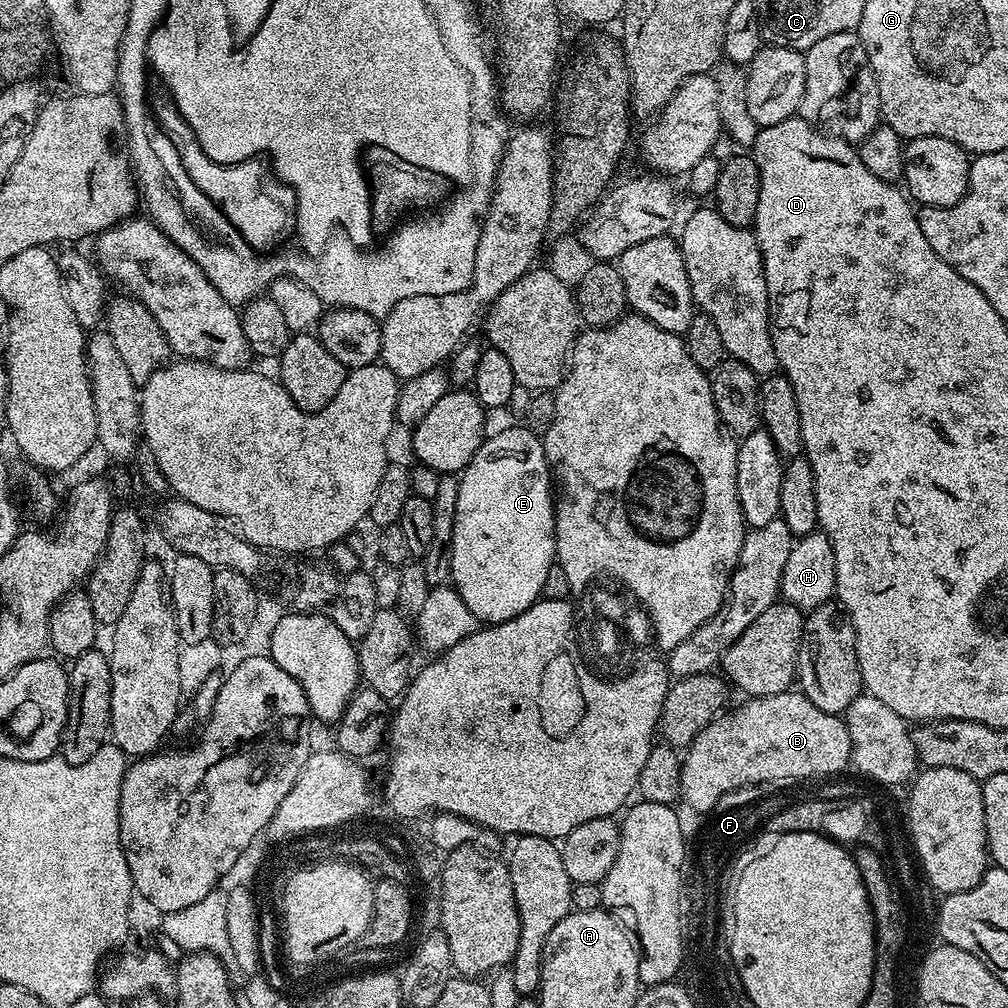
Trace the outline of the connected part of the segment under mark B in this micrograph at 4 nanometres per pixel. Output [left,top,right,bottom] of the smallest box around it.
[684,690,848,805]

